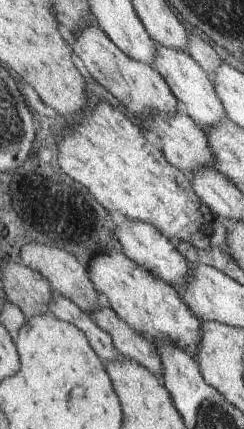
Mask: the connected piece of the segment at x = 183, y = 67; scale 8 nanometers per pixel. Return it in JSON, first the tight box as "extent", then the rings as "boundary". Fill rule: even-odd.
{"extent":[152,43,227,127],"boundary":[[[157,43],[157,53],[152,65],[169,82],[173,93],[178,97],[182,109],[188,113],[199,125],[207,127],[217,124],[219,120],[227,117],[225,106],[218,96],[213,79],[207,70],[190,54],[181,48],[169,47]]]}

